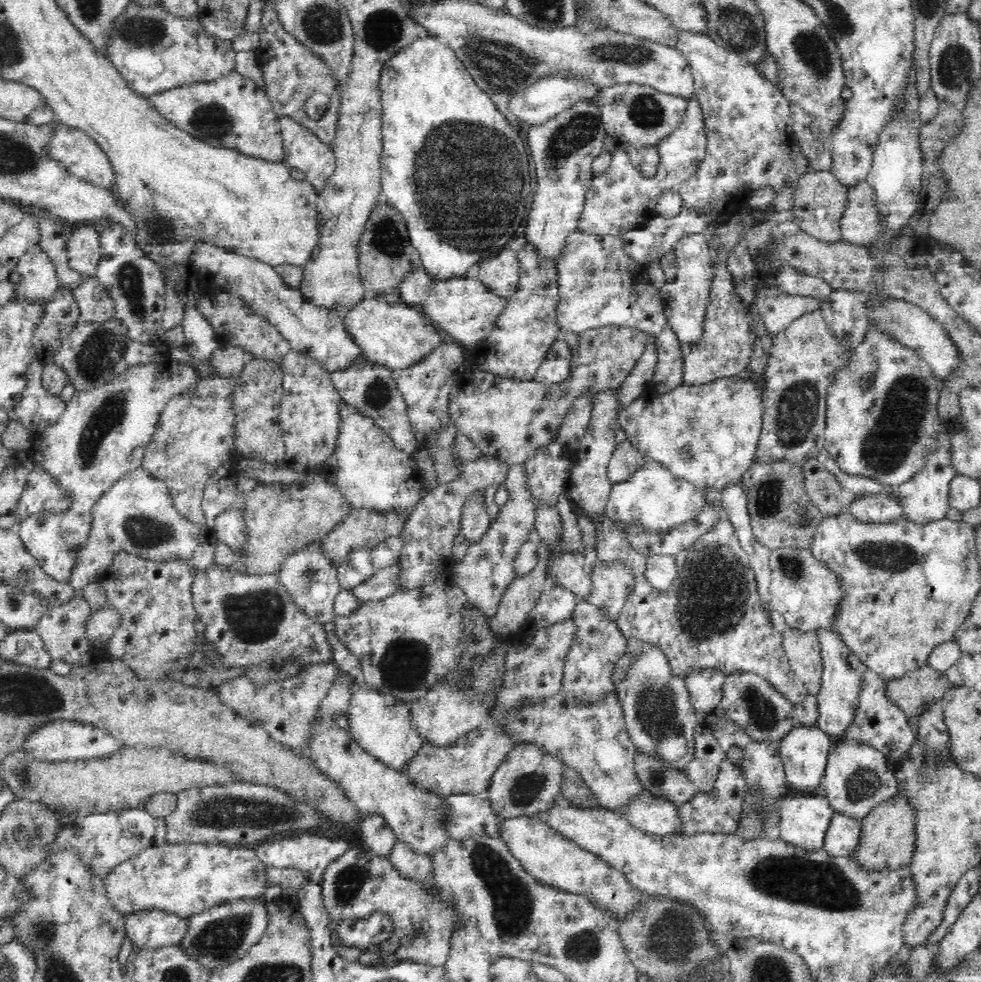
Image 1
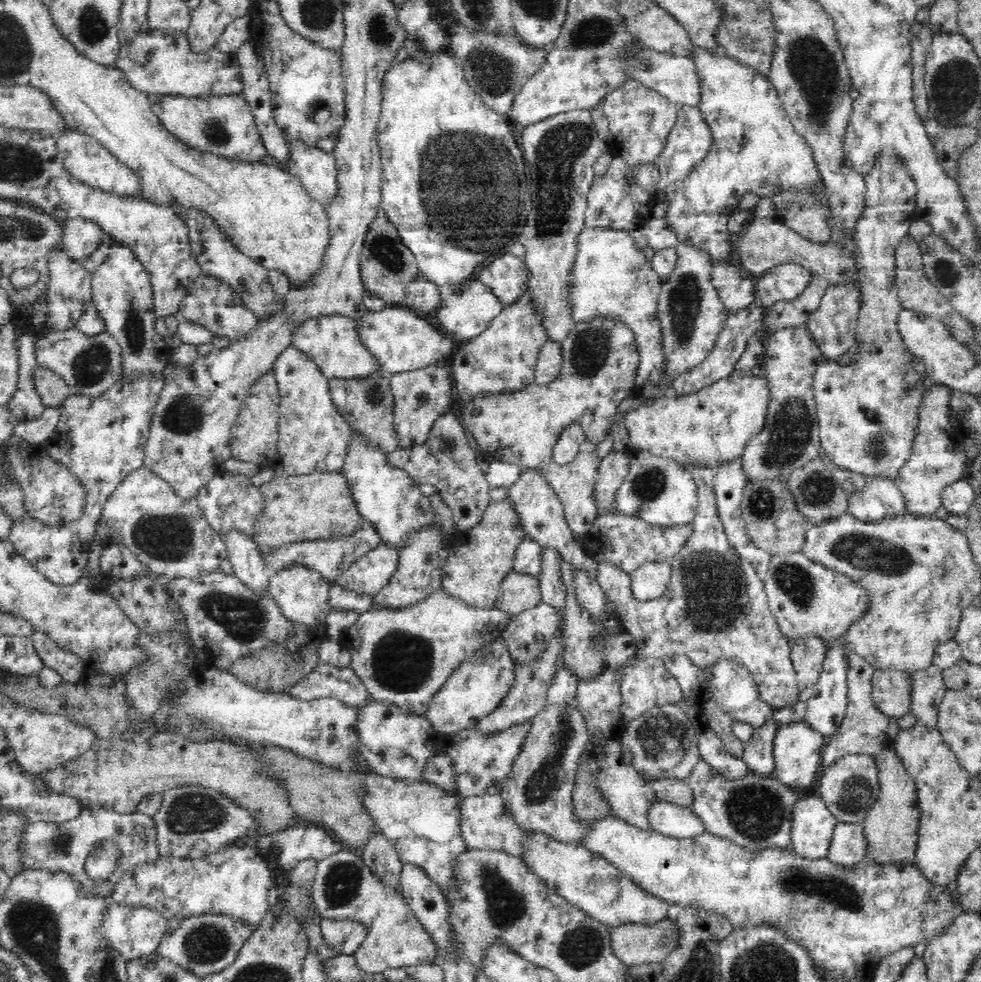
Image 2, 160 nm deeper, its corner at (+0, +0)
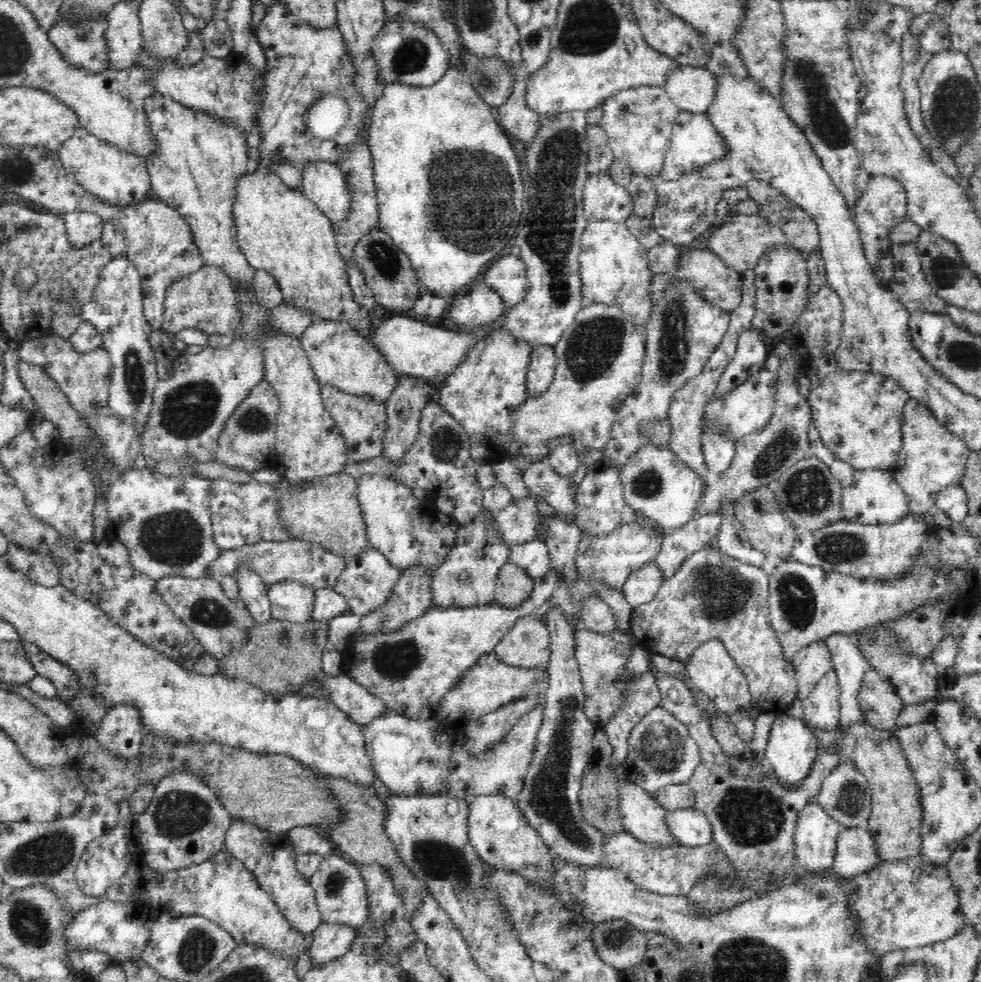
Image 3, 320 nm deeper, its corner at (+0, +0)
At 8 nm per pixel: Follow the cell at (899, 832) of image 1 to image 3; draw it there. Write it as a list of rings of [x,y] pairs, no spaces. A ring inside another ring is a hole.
[[[855,725],[846,733],[842,733],[840,728],[824,732],[810,726],[821,740],[823,750],[839,748],[844,759],[856,762],[858,769],[870,781],[872,798],[868,829],[874,838],[875,852],[880,860],[900,861],[920,856],[923,819],[920,788],[894,732],[879,730],[871,725]]]

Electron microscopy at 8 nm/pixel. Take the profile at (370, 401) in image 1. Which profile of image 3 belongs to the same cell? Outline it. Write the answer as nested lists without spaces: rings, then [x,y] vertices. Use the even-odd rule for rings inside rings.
[[[326,384],[322,386],[322,401],[330,415],[340,427],[346,445],[348,445],[348,458],[350,461],[365,461],[376,458],[384,452],[384,436],[386,436],[386,422],[388,420],[386,403],[378,401],[372,396],[357,396],[342,392],[336,386]]]

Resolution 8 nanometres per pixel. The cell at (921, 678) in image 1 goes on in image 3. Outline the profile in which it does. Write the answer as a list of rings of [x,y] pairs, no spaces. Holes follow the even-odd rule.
[[[874,668],[862,680],[858,703],[869,725],[884,731],[894,730],[905,705],[890,678]]]

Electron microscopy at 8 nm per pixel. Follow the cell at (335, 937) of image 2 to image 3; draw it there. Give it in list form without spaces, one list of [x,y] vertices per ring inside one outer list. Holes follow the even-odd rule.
[[[323,922],[314,930],[309,948],[312,966],[323,965],[344,956],[358,940],[358,931],[346,923]]]

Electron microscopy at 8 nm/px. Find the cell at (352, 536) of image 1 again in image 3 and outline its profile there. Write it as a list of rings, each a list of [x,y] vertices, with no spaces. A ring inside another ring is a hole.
[[[284,539],[283,541],[260,541],[238,549],[224,549],[216,562],[208,568],[208,577],[222,580],[224,576],[235,576],[235,568],[240,563],[248,563],[254,571],[258,571],[269,588],[271,584],[281,580],[296,580],[306,585],[319,588],[332,587],[338,582],[338,576],[344,572],[348,556],[334,554],[320,543],[300,539]]]

